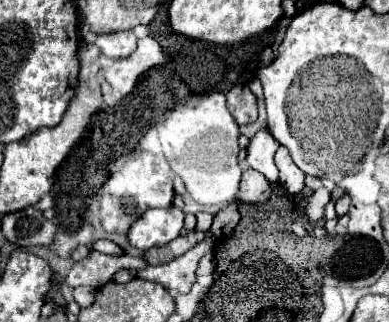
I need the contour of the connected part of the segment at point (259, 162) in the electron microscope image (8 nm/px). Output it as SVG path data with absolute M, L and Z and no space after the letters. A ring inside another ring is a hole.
M258 131L254 137L250 137L246 163L248 167L266 175L270 183L278 181L278 167L274 163L274 153L278 147L278 141L274 141L274 137L268 131Z

